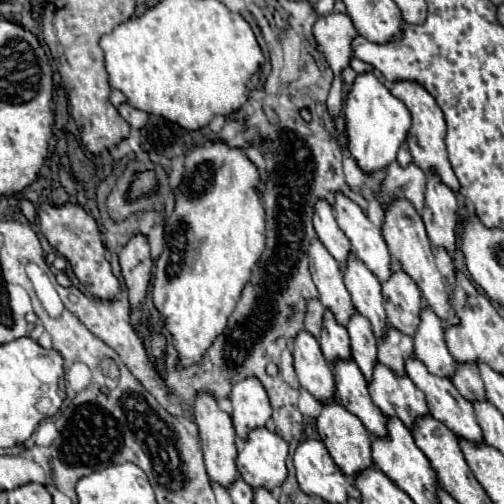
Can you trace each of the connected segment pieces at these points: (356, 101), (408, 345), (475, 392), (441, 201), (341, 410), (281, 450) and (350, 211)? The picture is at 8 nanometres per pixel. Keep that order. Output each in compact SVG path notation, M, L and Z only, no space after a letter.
M359 74L349 92L349 98L343 108L343 118L347 124L347 140L353 158L357 160L363 172L377 172L389 166L395 160L399 146L407 140L411 114L407 106L397 100L375 74Z
M389 326L389 328L385 328L385 338L377 340L377 356L395 374L405 374L403 362L407 358L415 356L413 338L409 338L407 334L401 334L397 328Z
M457 362L451 382L455 384L455 388L457 388L469 402L475 402L475 400L483 400L483 398L485 398L483 380L479 378L477 368L475 368L473 364L469 364L469 362L465 362L465 364L459 364L459 362Z
M427 170L425 174L427 174L427 192L425 192L425 206L421 210L421 218L425 222L431 244L441 246L445 250L453 250L455 230L457 230L455 192L441 182L435 170Z
M337 400L323 404L315 424L317 424L317 432L319 432L321 440L323 440L323 444L327 446L331 458L335 460L335 464L341 468L341 472L345 476L355 476L359 470L363 470L363 468L373 464L369 430L365 430L363 422L355 414L345 410L345 406L341 406Z
M253 428L241 442L237 454L237 470L251 488L281 486L287 478L287 442L263 428Z
M335 194L335 218L339 228L351 242L351 248L367 264L367 268L383 282L391 276L391 254L381 236L381 230L369 222L357 202L345 194Z

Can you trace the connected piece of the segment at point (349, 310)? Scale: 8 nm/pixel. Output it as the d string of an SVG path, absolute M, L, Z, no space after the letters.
M313 238L309 246L309 270L313 282L319 290L319 300L329 308L339 324L347 324L349 316L355 312L351 296L343 284L343 274L339 262L325 250L319 238Z

